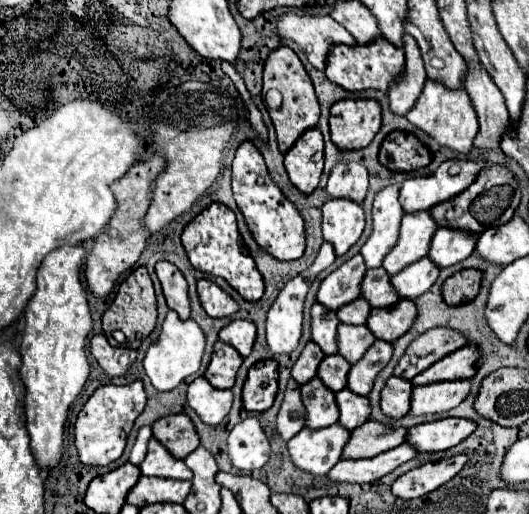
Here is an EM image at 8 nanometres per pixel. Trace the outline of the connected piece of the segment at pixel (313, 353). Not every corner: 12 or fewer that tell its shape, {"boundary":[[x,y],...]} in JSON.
{"boundary":[[307,342],[299,360],[291,368],[297,384],[315,378],[321,360],[321,348]]}

